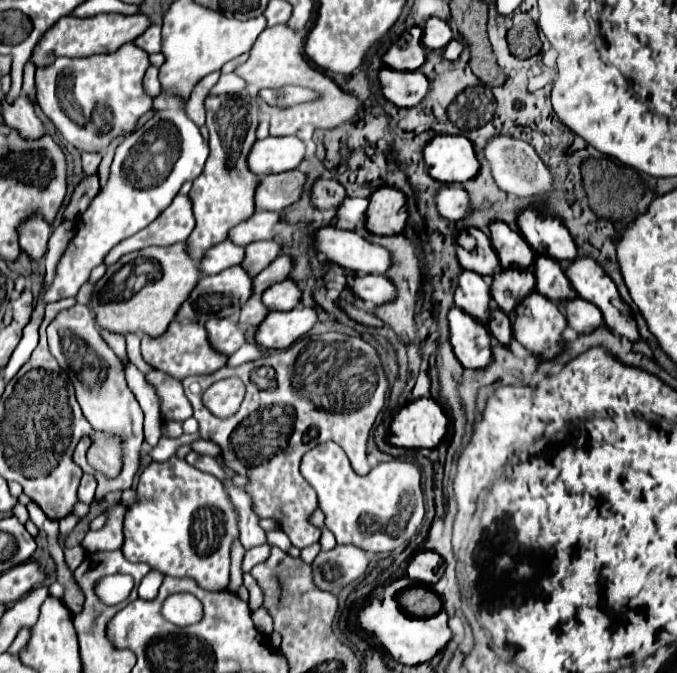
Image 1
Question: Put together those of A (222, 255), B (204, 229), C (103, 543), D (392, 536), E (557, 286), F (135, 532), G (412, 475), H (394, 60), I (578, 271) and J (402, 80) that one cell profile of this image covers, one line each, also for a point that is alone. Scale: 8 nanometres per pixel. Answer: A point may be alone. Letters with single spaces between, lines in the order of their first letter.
A
B
C
D G
E
F
H
I
J

